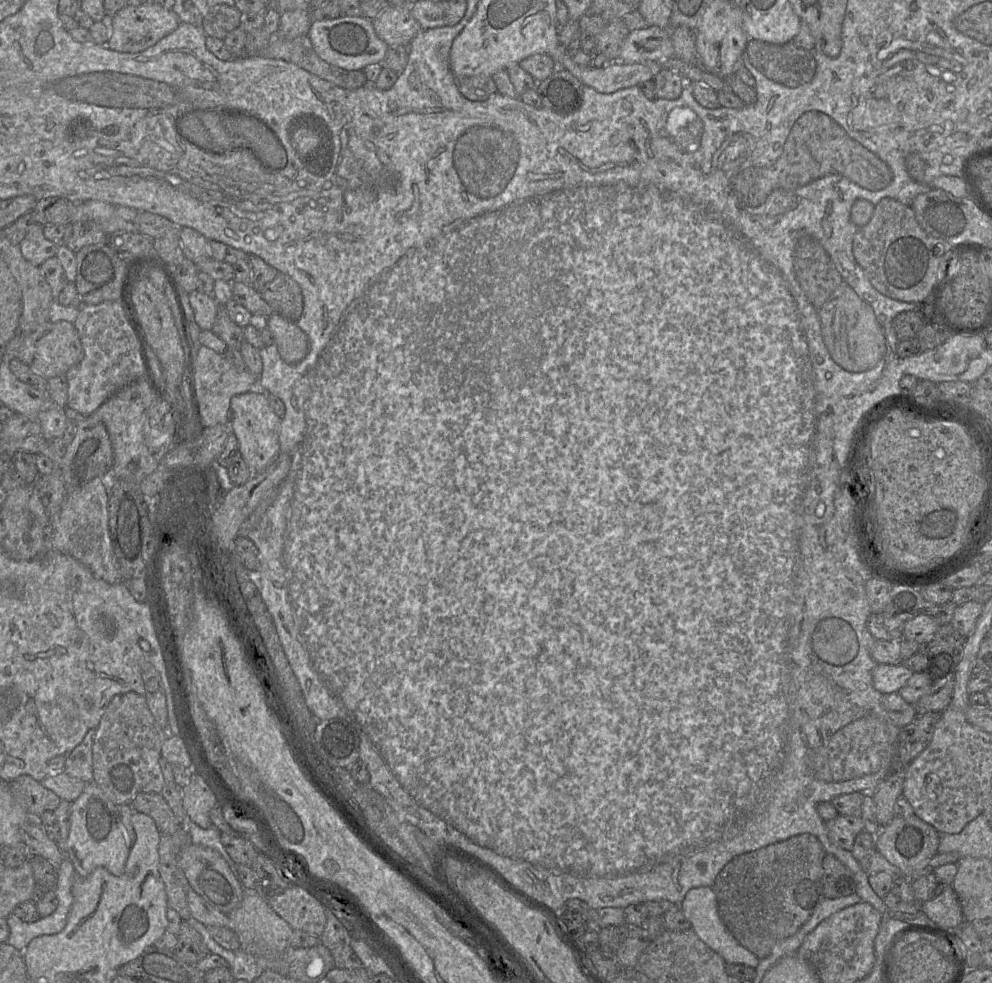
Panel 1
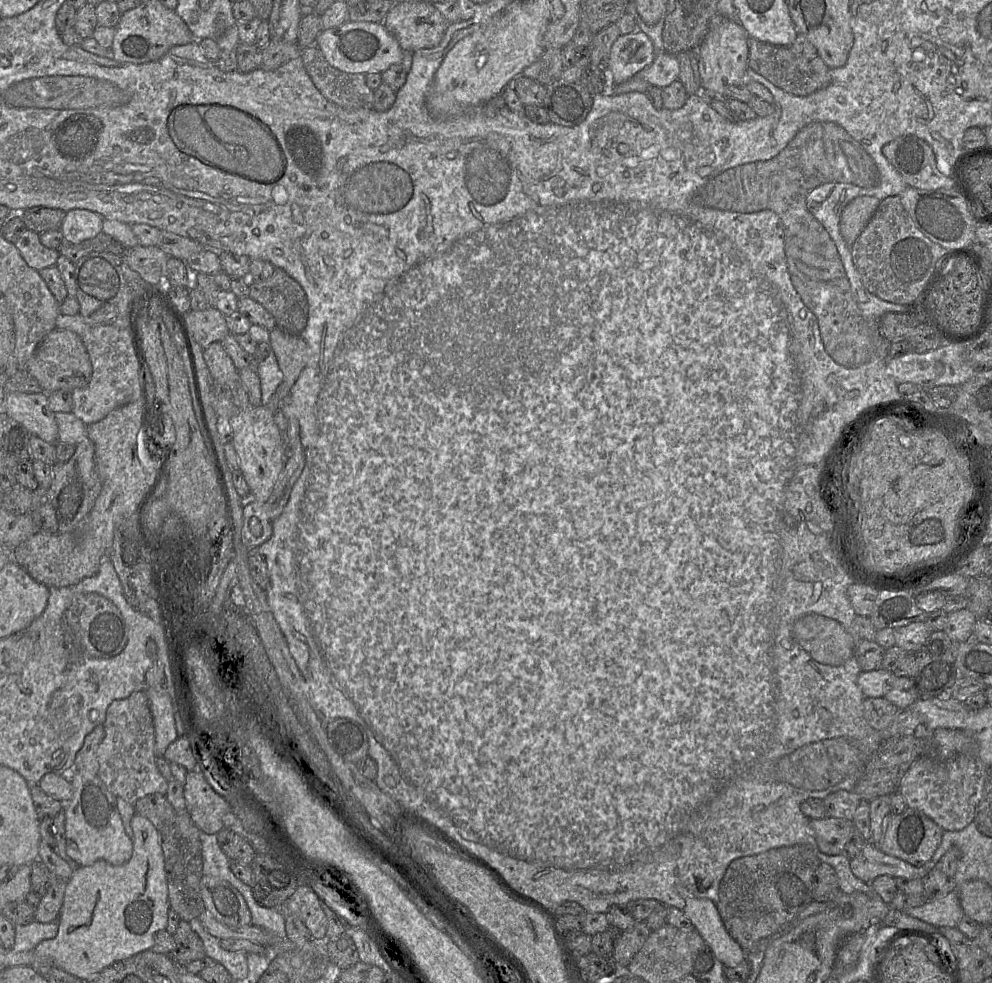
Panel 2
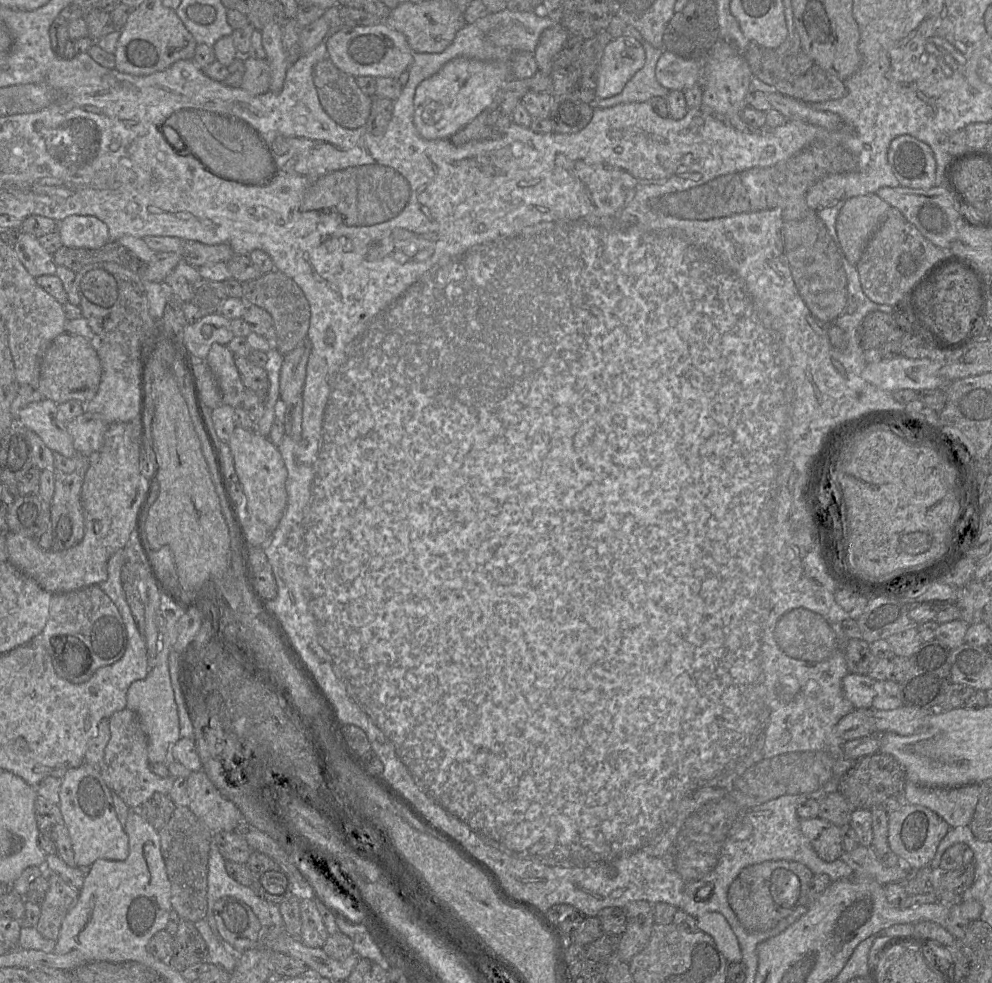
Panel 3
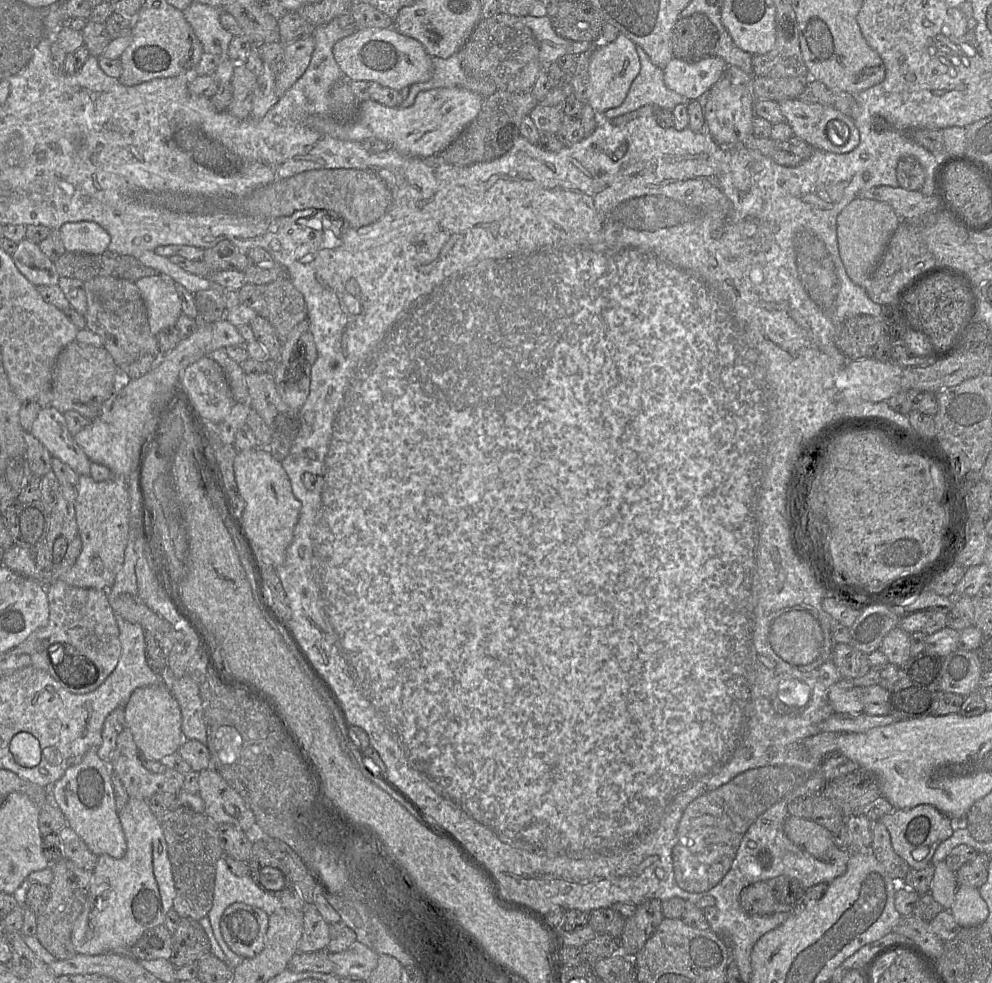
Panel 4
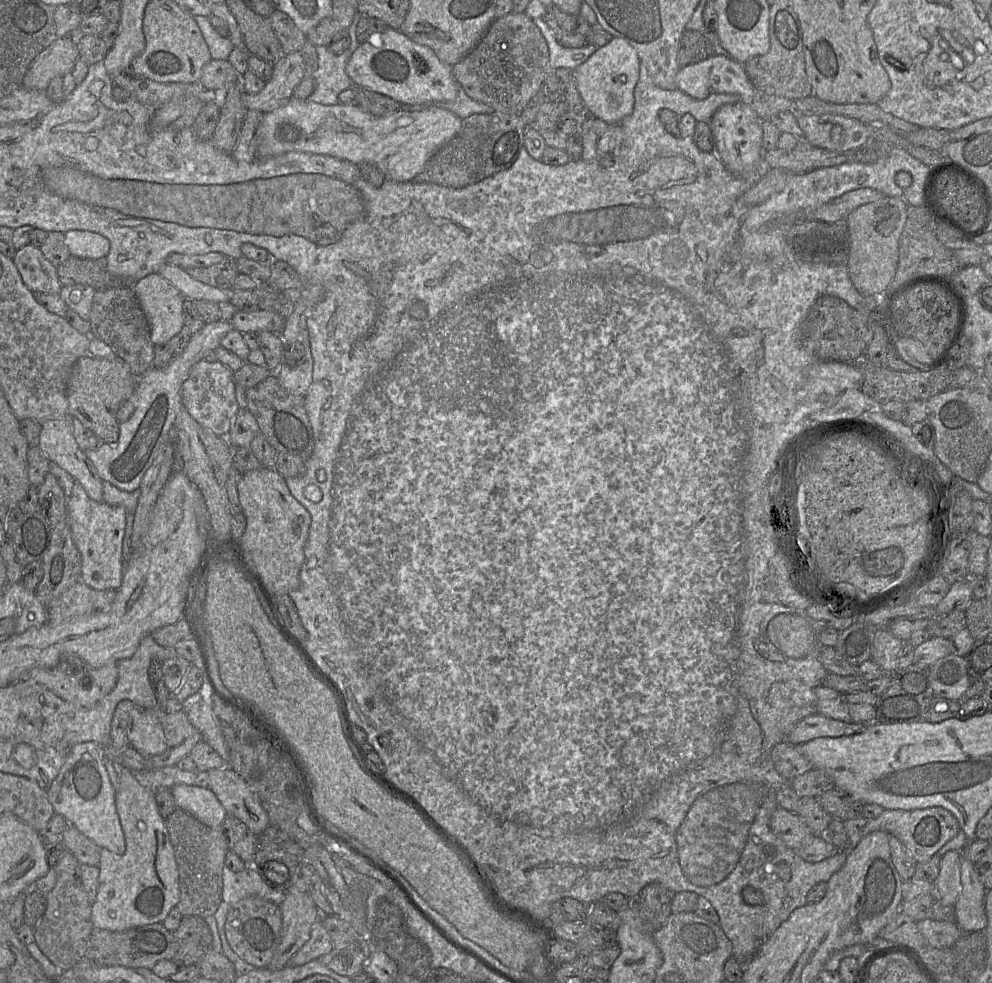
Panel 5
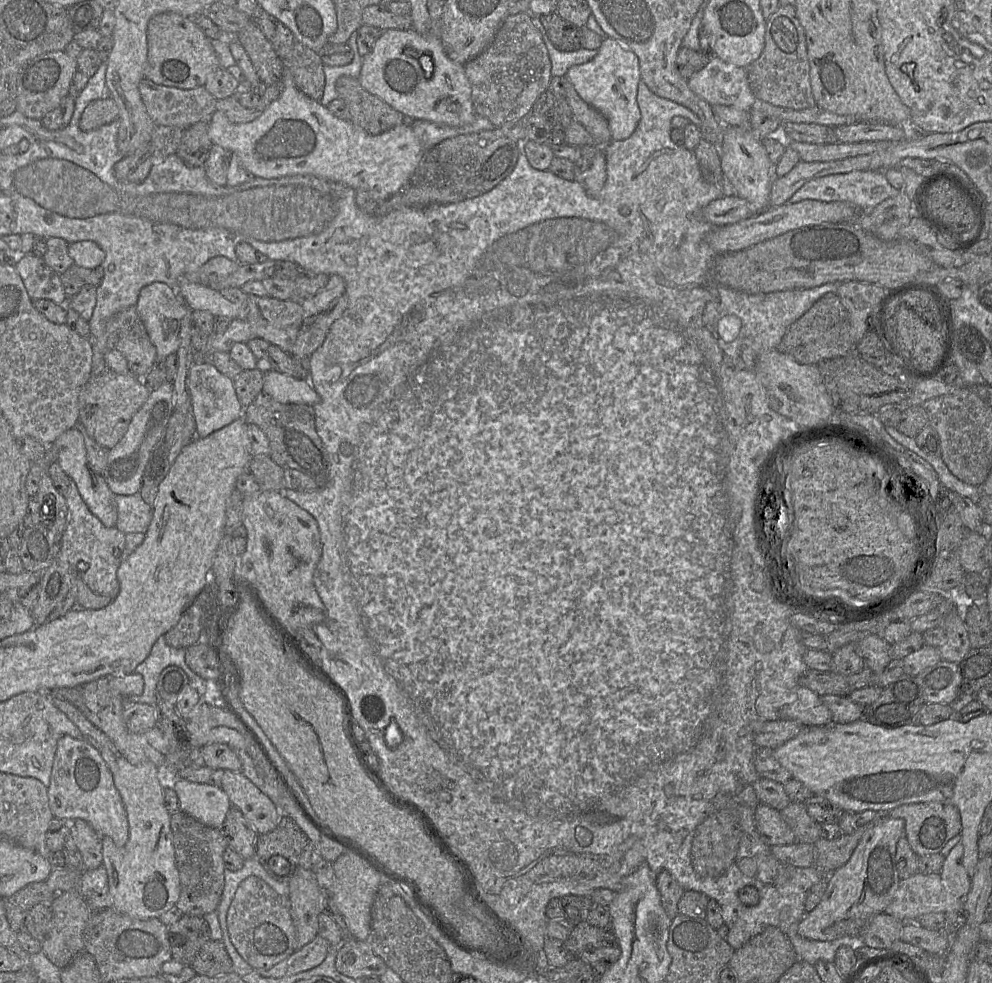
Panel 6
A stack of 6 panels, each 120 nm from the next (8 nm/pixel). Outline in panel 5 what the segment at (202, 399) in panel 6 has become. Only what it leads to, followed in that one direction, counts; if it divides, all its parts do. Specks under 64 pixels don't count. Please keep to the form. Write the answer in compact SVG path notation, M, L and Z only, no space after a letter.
M202 359L192 366L189 376L181 387L182 404L191 417L202 427L221 437L227 437L239 410L233 374L229 368L219 361L209 362Z

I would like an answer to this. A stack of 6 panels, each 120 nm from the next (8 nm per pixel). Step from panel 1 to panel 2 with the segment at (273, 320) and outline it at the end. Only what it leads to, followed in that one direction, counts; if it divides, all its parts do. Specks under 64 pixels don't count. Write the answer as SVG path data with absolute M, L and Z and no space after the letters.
M278 326L270 331L269 343L282 372L282 381L266 405L274 413L281 408L283 399L289 395L304 369L309 348L301 336L286 333Z

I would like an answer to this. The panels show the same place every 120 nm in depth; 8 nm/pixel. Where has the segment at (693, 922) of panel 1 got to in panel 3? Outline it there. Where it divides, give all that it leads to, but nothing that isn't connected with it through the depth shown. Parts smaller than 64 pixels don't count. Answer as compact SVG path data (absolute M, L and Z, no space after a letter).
M707 912L696 918L697 929L710 935L728 963L742 960L738 940L724 916L718 912Z

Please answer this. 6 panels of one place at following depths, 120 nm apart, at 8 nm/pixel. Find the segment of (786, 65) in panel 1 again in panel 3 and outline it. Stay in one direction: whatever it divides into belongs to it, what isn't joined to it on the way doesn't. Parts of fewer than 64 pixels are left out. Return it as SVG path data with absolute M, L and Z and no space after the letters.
M749 42L745 58L753 76L766 84L774 86L780 94L790 96L807 104L837 100L843 98L847 94L847 89L842 80L816 64L810 67L803 75L792 75L785 65L785 59L780 57L775 49L764 48L754 42Z

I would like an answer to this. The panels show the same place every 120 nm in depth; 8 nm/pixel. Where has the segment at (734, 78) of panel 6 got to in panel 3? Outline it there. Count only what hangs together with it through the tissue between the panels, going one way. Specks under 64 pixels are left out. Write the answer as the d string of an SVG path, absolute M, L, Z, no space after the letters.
M665 50L657 61L656 80L670 91L685 91L698 83L702 85L702 61L687 60Z

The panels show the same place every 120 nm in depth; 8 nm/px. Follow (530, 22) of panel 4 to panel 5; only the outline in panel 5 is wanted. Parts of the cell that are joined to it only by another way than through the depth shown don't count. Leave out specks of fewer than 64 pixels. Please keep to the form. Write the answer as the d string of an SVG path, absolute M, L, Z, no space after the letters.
M541 17L533 19L533 21L540 29L548 44L549 65L551 70L556 70L558 68L575 70L578 66L588 60L588 58L598 49L598 47L593 44L588 44L582 48L563 47L558 43L553 31Z

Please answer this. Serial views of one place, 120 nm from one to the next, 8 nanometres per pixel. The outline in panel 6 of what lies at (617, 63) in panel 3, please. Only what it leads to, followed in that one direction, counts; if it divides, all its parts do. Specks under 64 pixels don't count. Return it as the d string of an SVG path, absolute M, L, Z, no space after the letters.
M606 37L597 55L587 63L570 67L566 77L571 81L579 96L605 116L612 140L625 140L634 133L641 119L637 103L641 74L639 59L634 52L614 38Z

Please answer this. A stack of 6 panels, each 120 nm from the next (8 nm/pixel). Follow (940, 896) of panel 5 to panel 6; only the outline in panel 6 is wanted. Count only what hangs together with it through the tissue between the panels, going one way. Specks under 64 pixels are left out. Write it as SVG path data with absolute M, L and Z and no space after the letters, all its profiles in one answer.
M960 841L945 858L940 870L941 882L947 892L963 900L971 887L971 879L963 866L963 845Z

